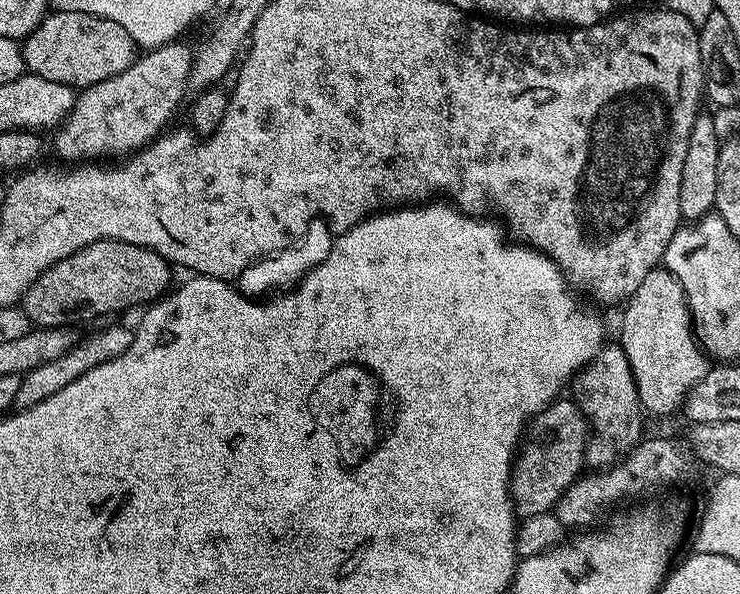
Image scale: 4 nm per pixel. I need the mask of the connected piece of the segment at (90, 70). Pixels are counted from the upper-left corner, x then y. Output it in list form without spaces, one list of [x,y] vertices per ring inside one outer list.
[[[59,10],[45,15],[39,28],[23,41],[22,51],[25,69],[31,75],[41,76],[50,82],[70,84],[76,90],[122,74],[138,59],[137,44],[126,30],[122,30],[122,26],[118,26],[118,22],[85,12]]]

